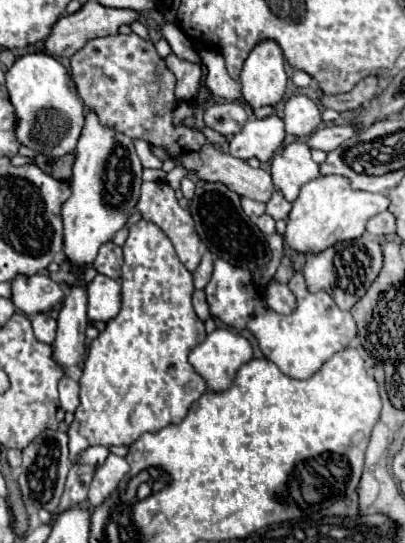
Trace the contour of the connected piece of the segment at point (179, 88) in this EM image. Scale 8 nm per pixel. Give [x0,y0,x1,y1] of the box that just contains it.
[165,52,203,102]

